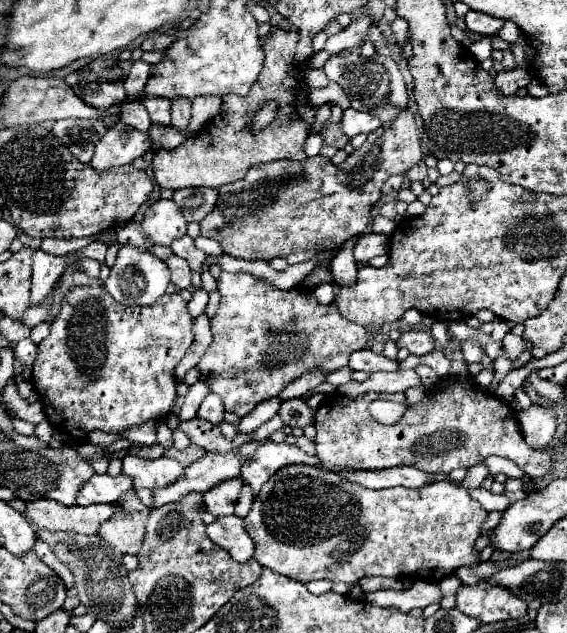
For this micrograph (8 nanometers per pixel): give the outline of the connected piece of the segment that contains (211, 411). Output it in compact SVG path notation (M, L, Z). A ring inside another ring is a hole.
M210 393L204 403L198 409L198 417L210 421L212 425L220 425L224 421L224 405L222 405L222 397L216 393Z

